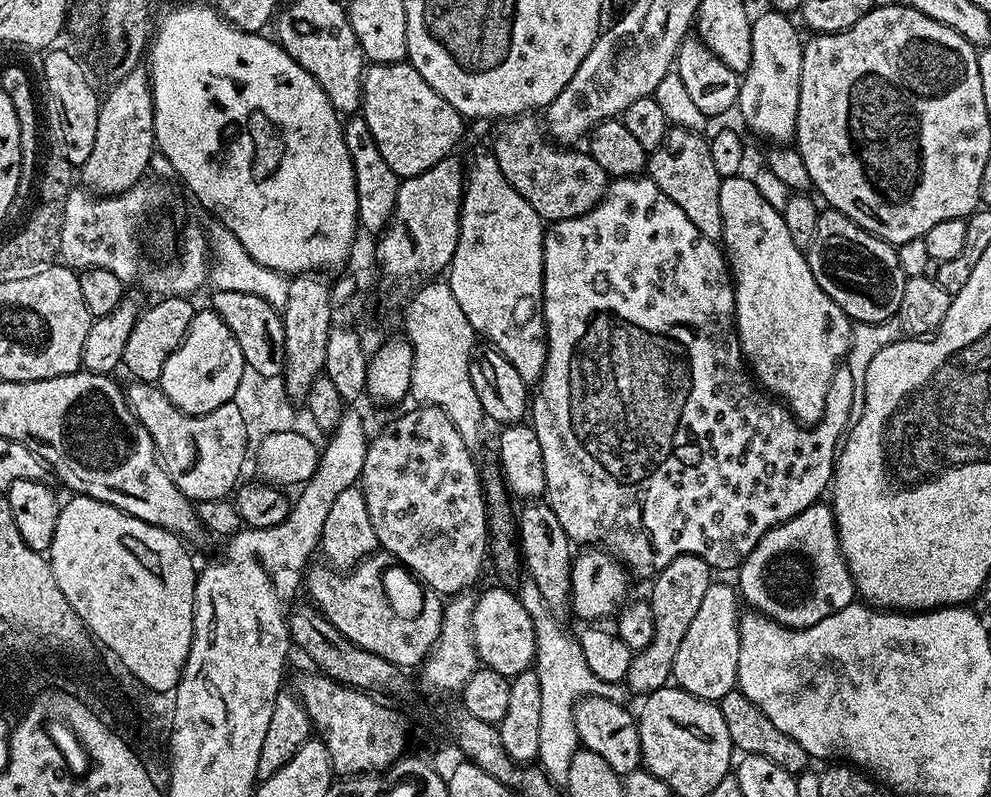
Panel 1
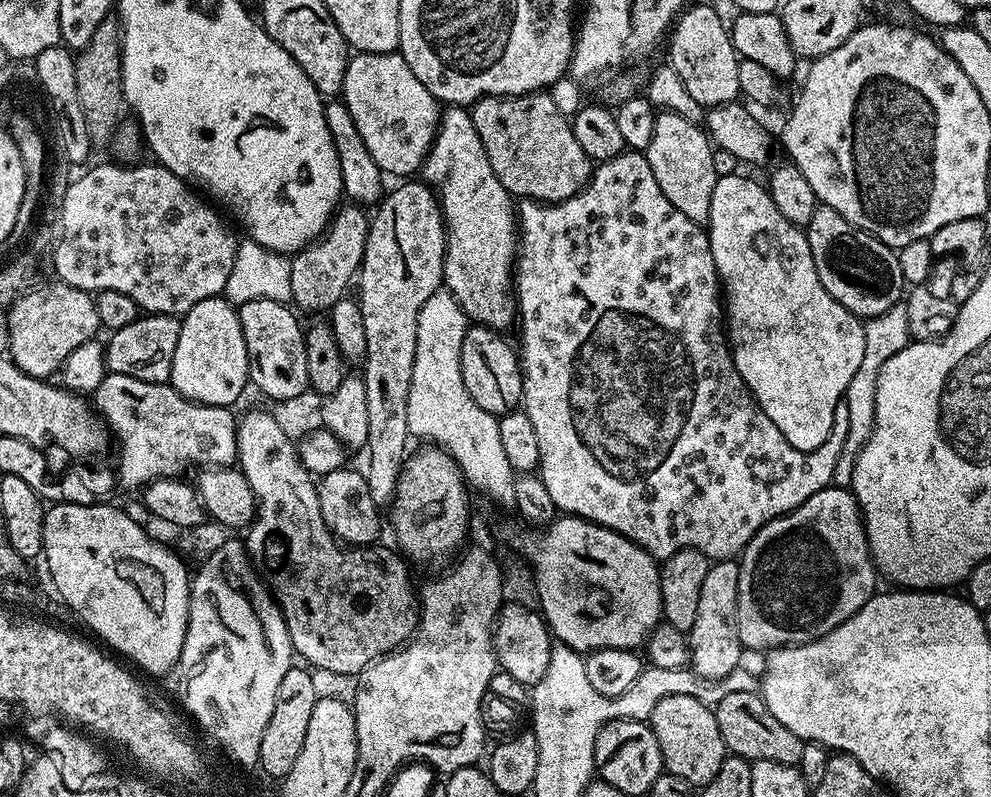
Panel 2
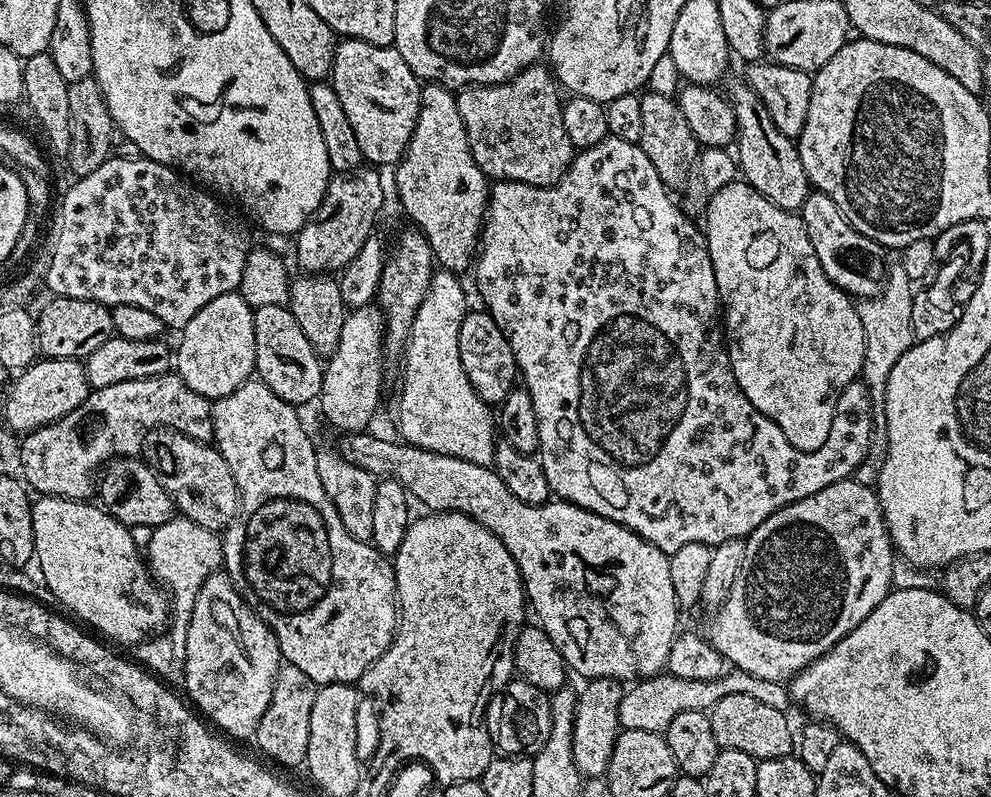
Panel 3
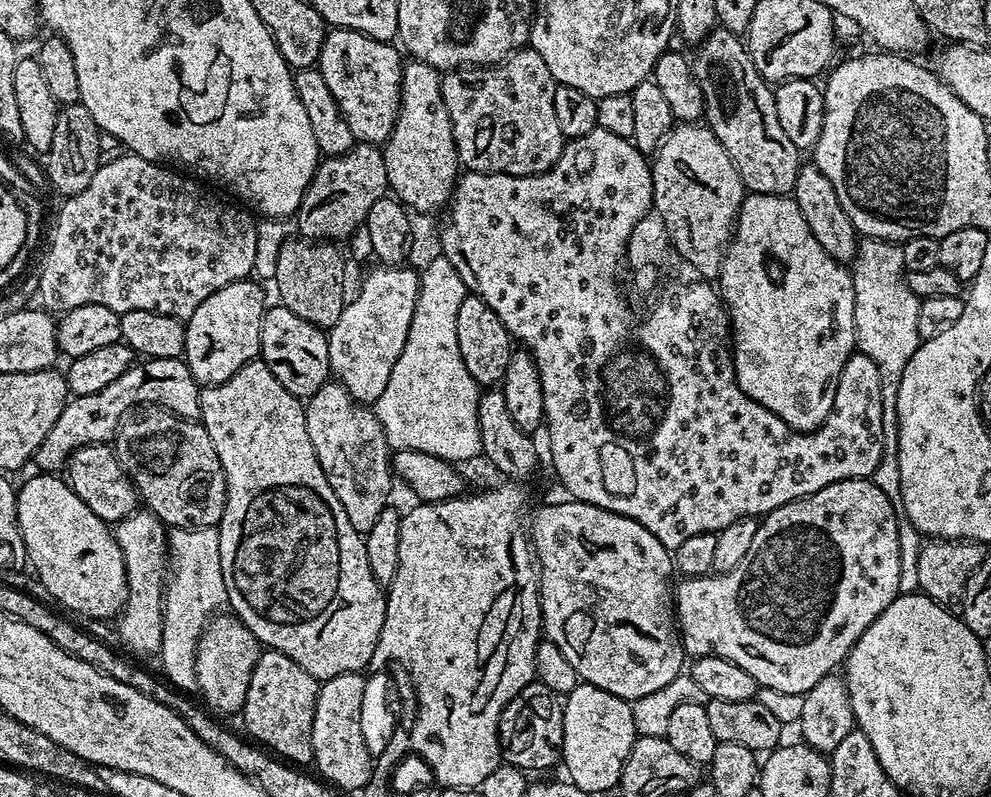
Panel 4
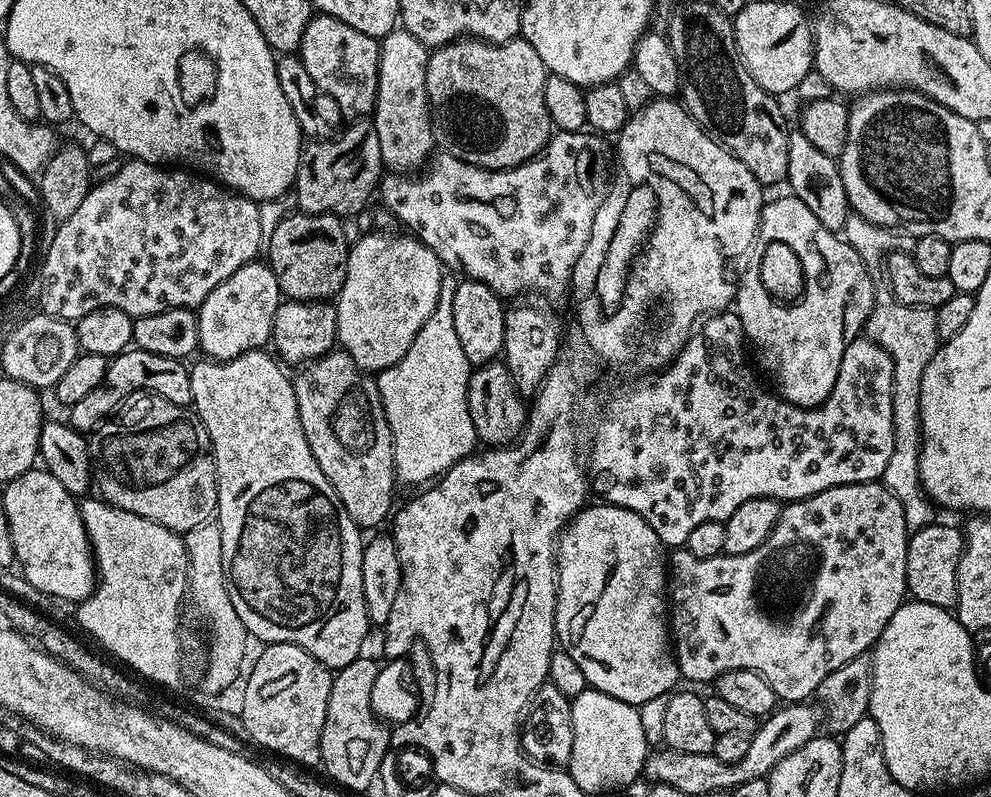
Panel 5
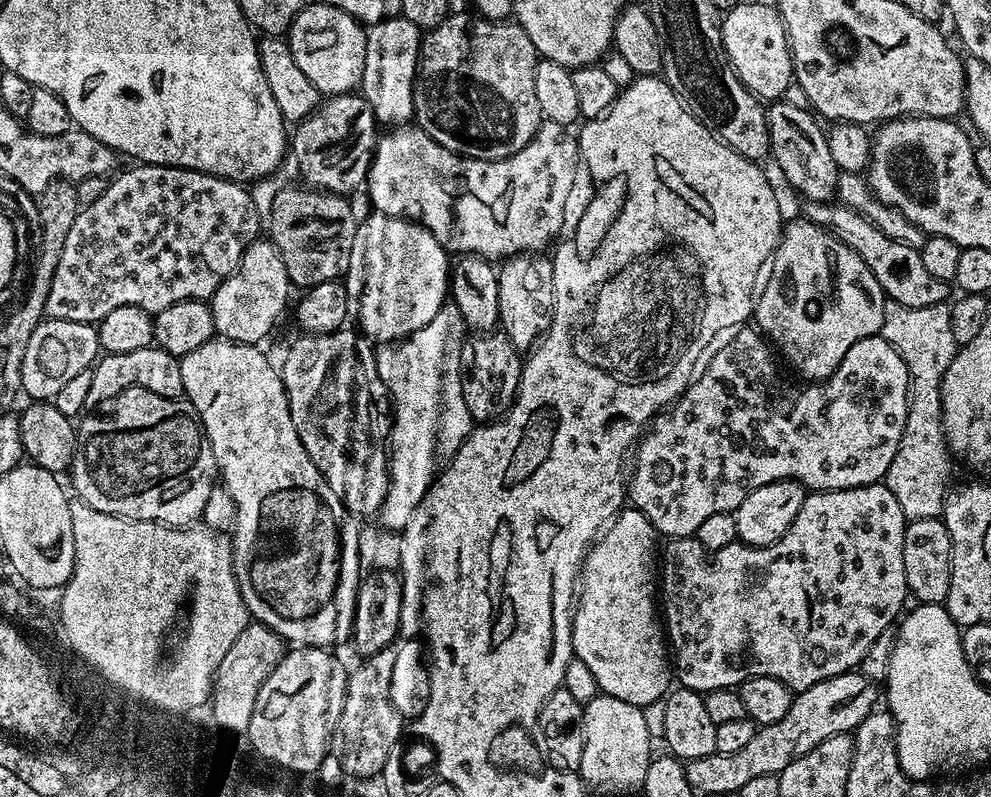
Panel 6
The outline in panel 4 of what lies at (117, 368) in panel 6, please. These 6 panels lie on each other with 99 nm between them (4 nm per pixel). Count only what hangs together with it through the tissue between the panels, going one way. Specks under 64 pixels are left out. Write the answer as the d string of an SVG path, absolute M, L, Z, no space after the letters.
M145 359L143 362L133 363L132 368L122 374L122 378L114 378L114 382L106 386L106 390L98 390L98 394L72 396L69 399L58 422L54 422L50 434L46 434L42 446L36 451L34 464L40 467L37 469L41 473L56 474L71 460L73 452L80 451L87 444L109 443L115 437L122 417L133 407L134 402L159 404L161 408L184 420L199 421L201 391L201 385L192 377L183 359Z

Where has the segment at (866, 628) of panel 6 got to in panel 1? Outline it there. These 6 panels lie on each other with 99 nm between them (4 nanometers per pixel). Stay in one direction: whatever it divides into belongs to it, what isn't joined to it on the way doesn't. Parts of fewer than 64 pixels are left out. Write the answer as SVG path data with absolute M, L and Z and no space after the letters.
M824 502L814 503L794 518L771 528L760 539L758 546L750 550L738 569L738 575L738 592L743 603L786 628L814 628L818 622L822 622L822 618L830 618L830 614L838 614L838 610L853 604L858 596L856 584L840 549L836 516Z

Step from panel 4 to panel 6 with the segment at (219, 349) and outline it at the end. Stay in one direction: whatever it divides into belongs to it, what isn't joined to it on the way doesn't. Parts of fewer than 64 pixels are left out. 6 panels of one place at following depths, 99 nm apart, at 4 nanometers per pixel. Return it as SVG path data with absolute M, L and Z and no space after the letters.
M257 238L245 250L240 264L224 279L211 298L216 336L239 344L259 345L272 332L288 304L290 285L282 254L272 245L271 239Z

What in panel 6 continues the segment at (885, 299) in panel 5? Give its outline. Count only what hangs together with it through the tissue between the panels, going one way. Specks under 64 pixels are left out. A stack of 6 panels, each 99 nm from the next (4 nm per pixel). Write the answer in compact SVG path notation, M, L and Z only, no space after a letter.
M889 299L884 306L884 321L879 330L906 362L908 371L908 409L902 442L894 453L894 462L886 470L882 483L902 506L905 521L937 518L944 510L948 480L948 443L944 441L944 423L940 417L940 387L946 366L955 358L958 346L950 330L950 308L947 303L910 309Z

